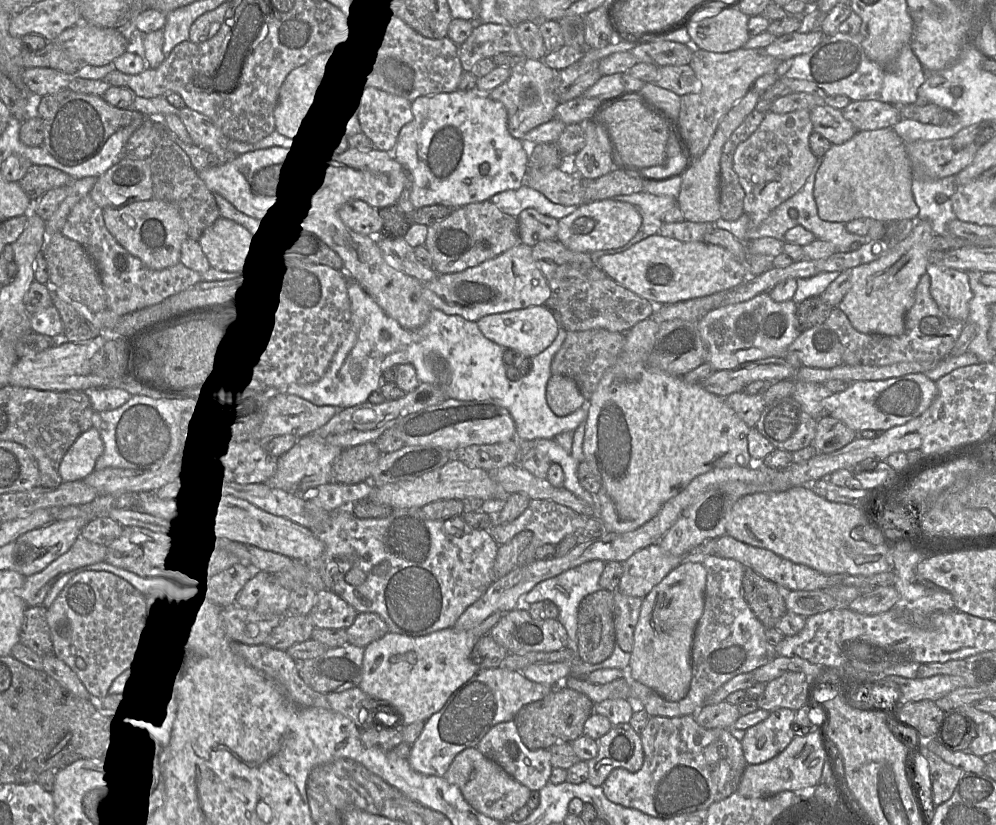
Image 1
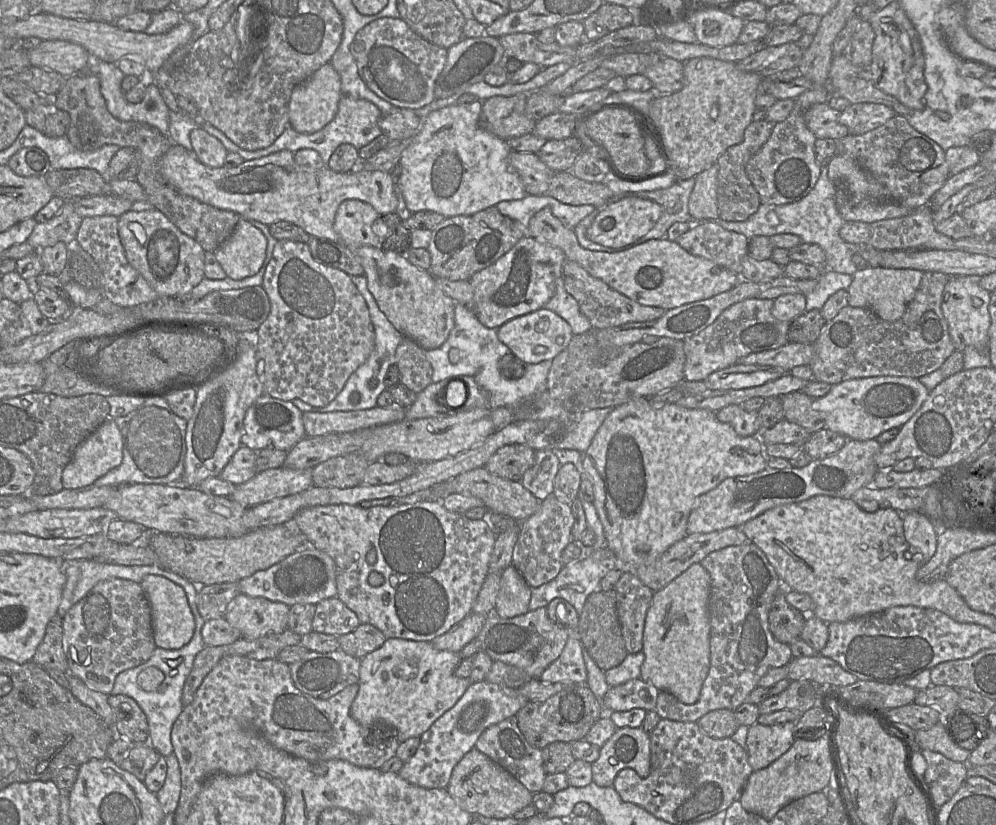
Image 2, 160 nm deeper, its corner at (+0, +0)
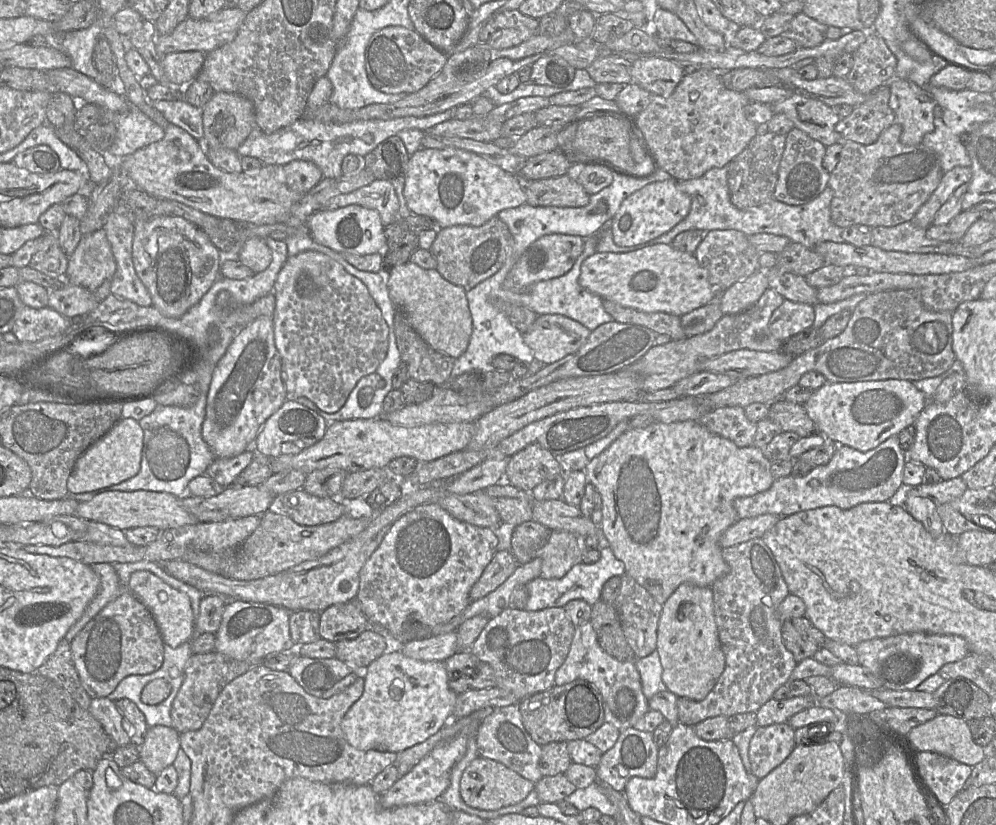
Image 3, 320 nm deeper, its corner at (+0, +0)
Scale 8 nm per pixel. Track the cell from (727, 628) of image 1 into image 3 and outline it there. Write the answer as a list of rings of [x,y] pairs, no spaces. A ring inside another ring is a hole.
[[[755,538],[723,548],[722,556],[729,571],[710,588],[718,636],[725,655],[725,669],[705,699],[694,701],[678,697],[679,722],[693,727],[716,716],[756,713],[772,699],[778,688],[790,680],[797,665],[784,645],[777,611],[789,590],[768,546],[762,538]]]

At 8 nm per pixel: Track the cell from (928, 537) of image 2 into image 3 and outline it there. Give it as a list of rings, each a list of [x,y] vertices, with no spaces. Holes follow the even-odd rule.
[[[902,484],[888,502],[905,509],[915,520],[922,523],[933,537],[942,535],[944,527],[937,512],[937,505],[928,498],[908,495],[912,487]]]

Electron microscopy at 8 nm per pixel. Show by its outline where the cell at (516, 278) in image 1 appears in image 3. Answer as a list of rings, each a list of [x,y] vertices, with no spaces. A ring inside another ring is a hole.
[[[549,234],[533,242],[519,257],[505,280],[505,288],[525,291],[534,284],[560,277],[574,266],[584,250],[585,240],[581,236],[569,234]]]

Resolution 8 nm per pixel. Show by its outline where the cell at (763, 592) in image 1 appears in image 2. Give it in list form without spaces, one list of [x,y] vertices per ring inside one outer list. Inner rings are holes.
[[[781,584],[781,591],[775,595],[769,611],[769,628],[776,640],[791,644],[800,639],[805,624],[805,614],[786,601],[786,587]]]

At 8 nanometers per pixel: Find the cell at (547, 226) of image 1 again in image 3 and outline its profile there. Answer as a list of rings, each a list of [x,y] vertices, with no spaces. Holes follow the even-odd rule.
[[[655,244],[625,253],[596,252],[582,263],[579,283],[602,299],[624,307],[679,317],[718,299],[721,294],[695,255],[672,244]]]

